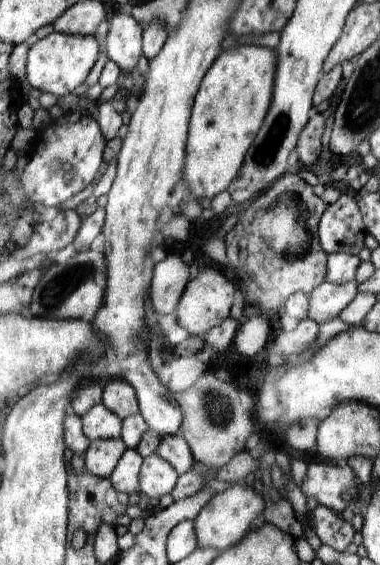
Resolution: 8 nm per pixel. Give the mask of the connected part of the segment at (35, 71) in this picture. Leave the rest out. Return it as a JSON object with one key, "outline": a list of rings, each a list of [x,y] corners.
{"outline":[[[54,31],[42,39],[30,41],[25,77],[31,88],[42,93],[51,92],[57,97],[70,95],[74,88],[78,88],[86,80],[98,58],[98,52],[100,50],[94,36],[69,35]]]}

